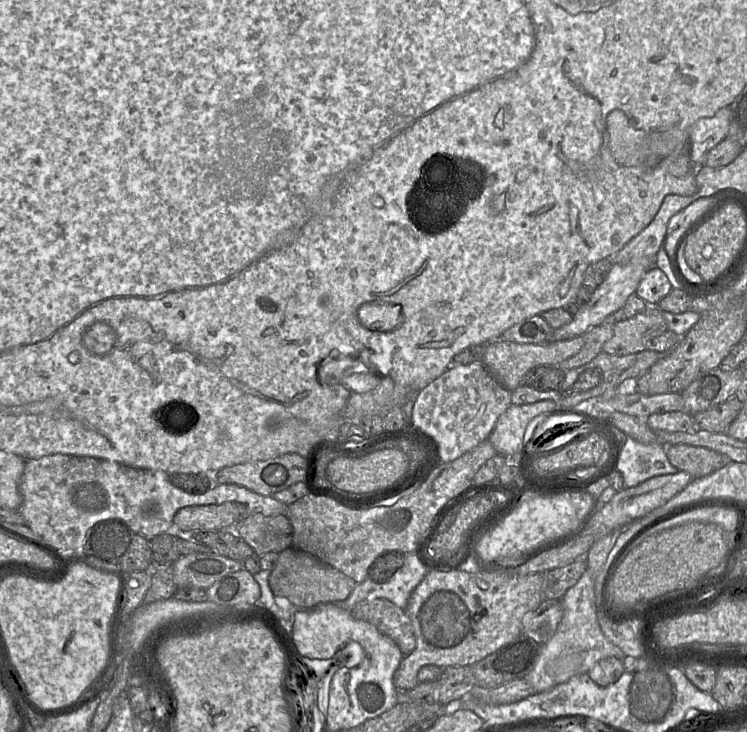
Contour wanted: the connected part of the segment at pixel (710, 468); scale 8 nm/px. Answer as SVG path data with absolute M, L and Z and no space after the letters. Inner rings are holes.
M685 444L667 446L666 454L674 467L689 473L693 479L707 476L731 461L726 455L711 449Z

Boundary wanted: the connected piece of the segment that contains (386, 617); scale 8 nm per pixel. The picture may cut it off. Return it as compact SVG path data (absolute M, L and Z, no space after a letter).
M383 598L362 600L350 611L351 615L374 625L382 634L391 638L403 656L410 654L416 639L410 618L405 610Z

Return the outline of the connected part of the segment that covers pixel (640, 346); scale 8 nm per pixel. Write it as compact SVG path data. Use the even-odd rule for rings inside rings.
M657 306L614 324L614 334L602 347L602 352L628 355L646 349L646 344L667 331L662 311Z

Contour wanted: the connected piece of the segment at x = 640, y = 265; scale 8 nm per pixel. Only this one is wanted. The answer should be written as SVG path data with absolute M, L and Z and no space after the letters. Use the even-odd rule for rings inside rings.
M639 259L628 264L613 263L605 280L594 289L590 300L580 306L578 312L573 316L572 321L554 329L552 341L583 336L591 328L601 325L609 314L623 308L628 297L636 292L643 275L653 266L653 259Z

